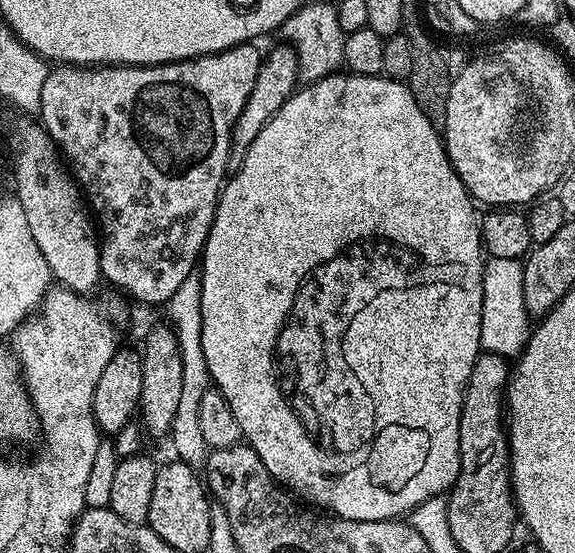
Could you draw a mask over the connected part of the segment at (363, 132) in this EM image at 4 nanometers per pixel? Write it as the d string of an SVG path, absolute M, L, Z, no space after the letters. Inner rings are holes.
M335 73L315 85L299 90L281 107L264 125L246 151L246 156L237 164L238 172L234 179L227 178L218 196L218 205L214 208L214 224L210 227L210 236L200 257L200 274L202 276L202 348L206 368L210 370L213 386L221 390L236 421L242 430L242 439L264 461L268 473L283 487L289 489L299 500L321 509L339 519L381 523L397 520L400 515L413 512L418 504L449 492L458 480L460 473L460 417L462 416L462 396L466 393L466 383L472 373L472 365L478 360L482 342L480 341L480 317L482 316L482 268L484 266L484 248L480 234L480 223L474 219L472 196L466 190L460 177L454 172L450 159L446 155L443 136L439 128L430 123L421 112L420 105L413 99L405 82L388 79L381 74L360 76L351 73ZM293 311L306 311L310 318L310 327L286 327Z

